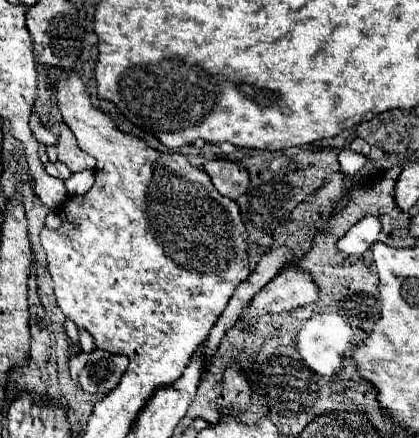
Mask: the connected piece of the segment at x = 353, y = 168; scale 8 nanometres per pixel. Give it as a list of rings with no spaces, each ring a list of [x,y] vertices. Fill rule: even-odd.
[[[344,148],[340,154],[338,154],[338,162],[342,166],[342,174],[350,180],[354,178],[366,164],[366,156],[350,150],[350,148]]]

